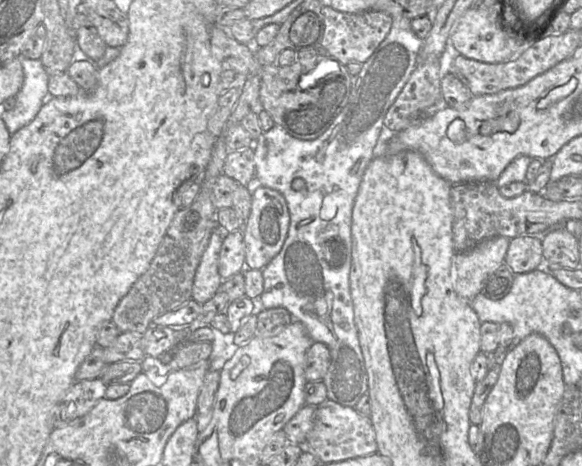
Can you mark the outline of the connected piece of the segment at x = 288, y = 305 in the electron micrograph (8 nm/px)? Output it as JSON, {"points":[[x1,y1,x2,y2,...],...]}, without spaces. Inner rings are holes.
{"points":[[405,17,393,18,392,27,386,38,381,42,381,44,370,56,370,58,363,63,362,69,359,74,351,76,351,95,348,104,344,107,344,109,337,116,335,121,322,135,314,140,301,140,290,135,280,125,275,124,270,130,263,132,260,137,255,140,253,145,255,162,255,185,262,185,281,193,286,200,290,213,290,225,283,247,281,251,266,265,266,267,262,269,262,275,264,278,264,289,262,294,260,295,260,298,265,309,276,307,283,307,287,309,287,311,293,317,293,320,296,320,304,325,313,342,322,342,328,347,331,361,328,370,324,378,322,379,322,382,324,383,327,390,327,400,334,401,342,406,354,407,360,400,360,398,368,392,368,377,364,367,363,355,359,343,358,329,355,323,354,304,350,290,350,268,352,261,351,223,354,200,358,193,358,188,360,186,366,168,368,167,371,160,379,155,380,144,378,140,384,130,384,119,386,113,391,105,395,102,396,98,398,97,403,87,409,80,417,65,419,64,419,52,422,46,423,40,420,39,413,31,410,19],[296,178,300,178,305,181,304,189,296,191,292,188,291,183]]}

